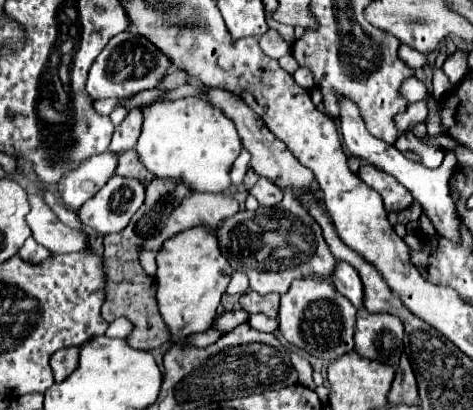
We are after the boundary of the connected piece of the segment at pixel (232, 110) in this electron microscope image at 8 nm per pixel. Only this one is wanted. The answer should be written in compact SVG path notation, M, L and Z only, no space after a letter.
M207 90L207 98L205 98L205 100L207 100L207 102L213 102L213 106L219 106L219 108L227 114L227 118L231 118L231 120L235 122L243 146L251 152L251 166L253 166L253 170L255 170L259 176L271 178L271 180L273 180L277 186L281 186L281 188L285 188L287 184L291 184L291 186L295 188L295 196L297 196L299 192L303 192L303 190L311 190L317 198L321 198L319 188L315 188L315 184L313 184L313 174L311 174L311 170L303 168L303 164L301 164L297 158L293 158L293 154L289 152L289 148L283 146L283 142L279 142L279 138L275 138L275 136L267 130L267 126L263 124L263 120L261 120L247 104L243 104L239 96L231 94L231 92L227 92L227 90Z

